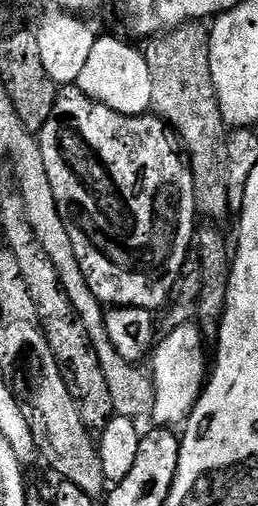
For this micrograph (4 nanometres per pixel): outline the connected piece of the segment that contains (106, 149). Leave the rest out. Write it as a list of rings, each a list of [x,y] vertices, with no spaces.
[[[75,84],[63,86],[57,92],[56,106],[41,127],[38,140],[58,215],[62,215],[66,235],[70,235],[78,267],[82,267],[90,291],[105,307],[163,310],[198,230],[192,171],[169,126],[155,115],[122,115],[90,99]]]

